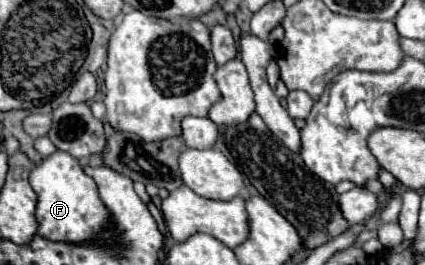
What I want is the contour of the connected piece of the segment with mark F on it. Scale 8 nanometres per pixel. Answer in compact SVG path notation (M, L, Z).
M55 151L29 171L29 183L37 193L37 233L51 241L87 243L99 231L109 227L109 211L99 199L95 181L85 175L81 163L65 151Z

